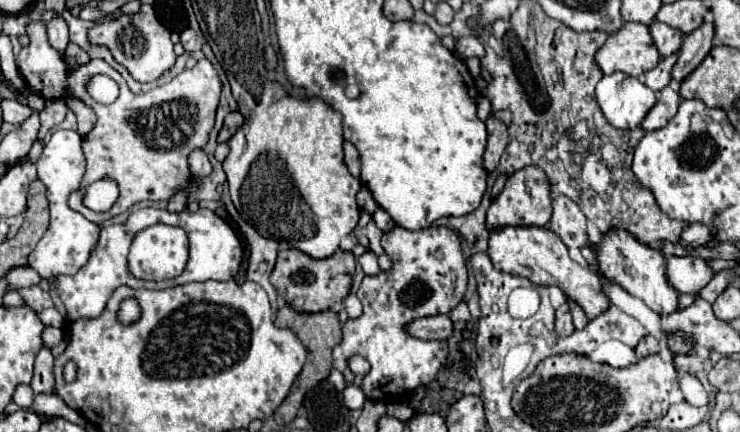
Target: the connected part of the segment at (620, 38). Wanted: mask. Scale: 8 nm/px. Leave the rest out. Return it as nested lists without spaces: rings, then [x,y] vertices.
[[[624,23],[622,29],[612,33],[596,51],[594,61],[604,75],[622,71],[626,75],[640,77],[658,65],[660,53],[652,43],[650,29],[646,25]]]

